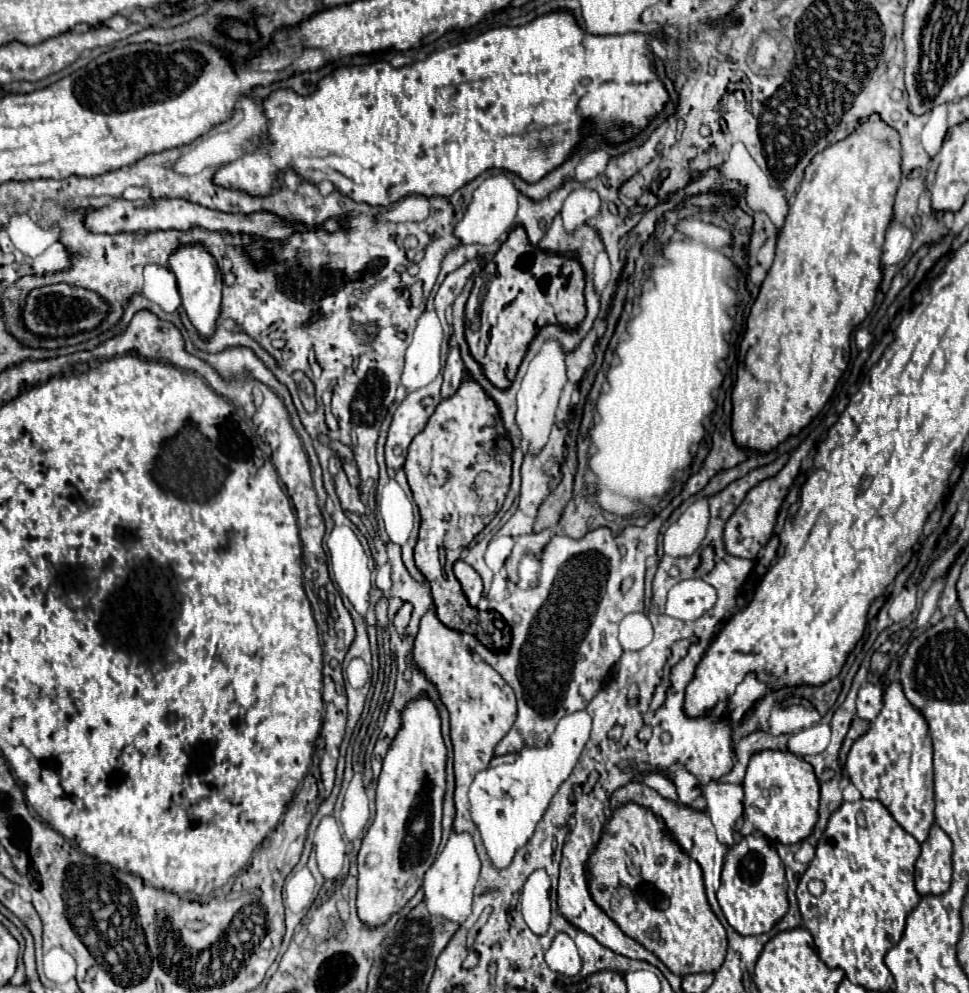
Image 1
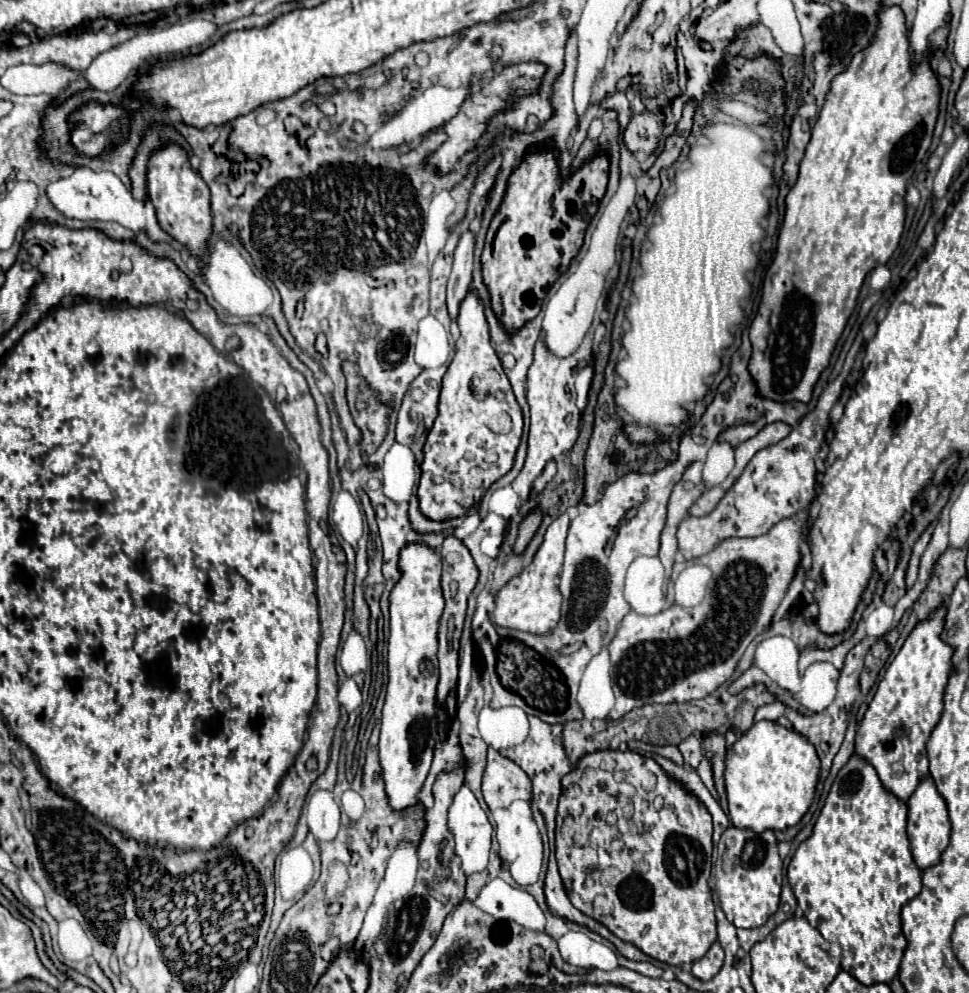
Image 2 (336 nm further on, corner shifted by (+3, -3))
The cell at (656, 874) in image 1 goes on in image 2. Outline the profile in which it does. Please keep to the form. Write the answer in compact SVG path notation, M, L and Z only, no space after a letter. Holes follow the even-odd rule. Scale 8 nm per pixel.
M596 751L596 753L586 755L578 763L578 769L568 773L562 779L562 787L564 787L564 795L558 805L558 823L556 823L556 859L558 859L558 869L560 869L560 875L562 875L562 881L564 881L564 887L566 887L566 893L570 897L572 905L576 909L580 909L584 915L606 925L622 941L628 941L628 943L636 945L638 949L642 949L652 959L658 959L662 963L676 965L676 967L688 967L688 965L696 963L698 959L702 959L706 955L706 951L710 949L710 945L716 941L714 903L712 903L712 895L710 895L710 887L708 887L710 857L712 857L712 819L710 819L708 811L692 795L688 795L682 787L678 787L678 783L670 781L668 775L656 765L654 759L642 757L632 751L626 751L626 753ZM586 769L594 771L592 777L584 775ZM648 773L652 773L656 779L656 785L650 791L642 787L642 781L646 779Z

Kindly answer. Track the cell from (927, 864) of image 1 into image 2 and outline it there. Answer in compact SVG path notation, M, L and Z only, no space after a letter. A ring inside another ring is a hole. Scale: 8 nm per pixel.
M930 775L920 781L918 789L908 801L908 839L910 839L910 851L920 871L932 867L932 863L940 863L940 855L946 851L950 843L950 821L948 821L948 809L938 793L934 781Z

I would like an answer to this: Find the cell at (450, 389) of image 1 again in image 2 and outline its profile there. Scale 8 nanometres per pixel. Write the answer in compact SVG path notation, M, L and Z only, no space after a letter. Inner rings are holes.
M472 231L464 233L456 251L454 251L454 267L448 279L448 315L456 323L456 315L460 311L460 303L464 295L468 295L468 287L472 281L472 253L474 253L474 235Z

